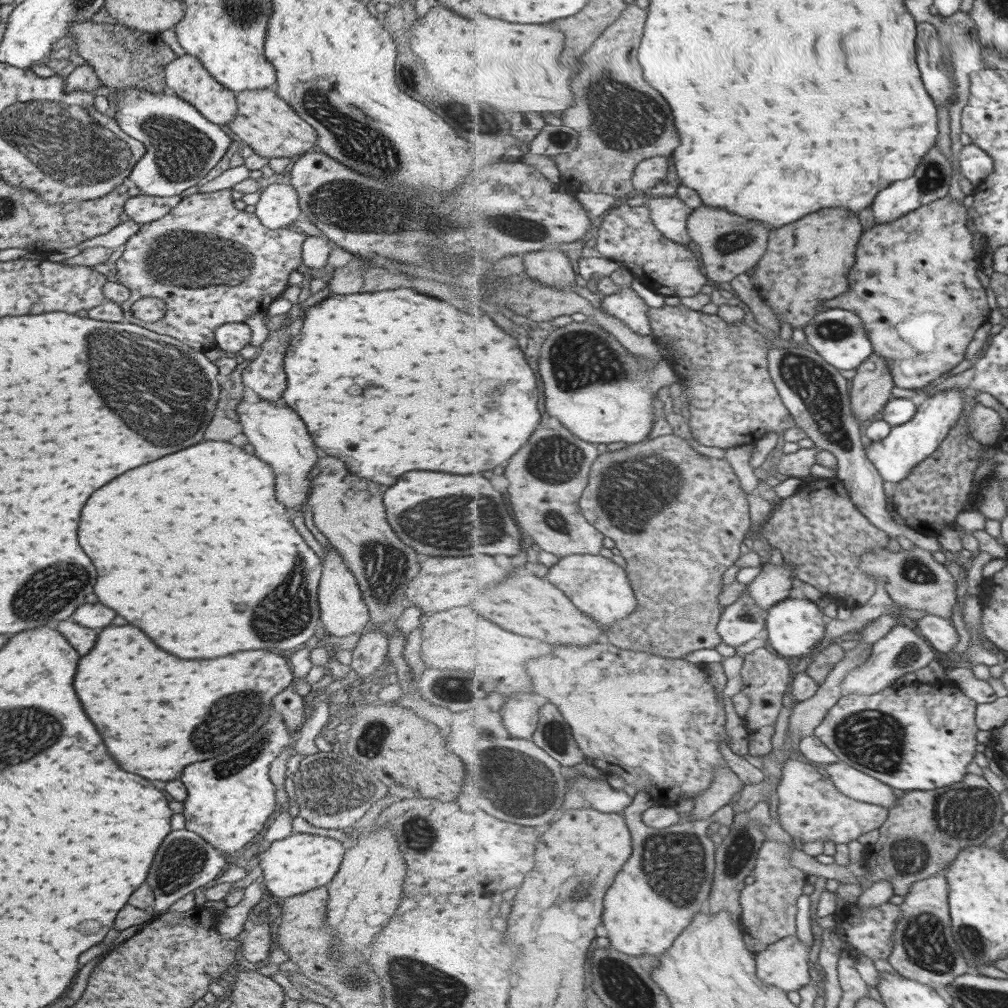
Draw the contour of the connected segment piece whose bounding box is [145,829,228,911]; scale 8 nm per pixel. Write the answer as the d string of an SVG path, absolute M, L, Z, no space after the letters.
M185 829L172 830L159 844L151 868L147 872L145 884L153 894L152 908L155 911L165 910L185 894L189 894L200 886L208 886L227 868L227 855L218 852L211 844L203 840L198 834Z

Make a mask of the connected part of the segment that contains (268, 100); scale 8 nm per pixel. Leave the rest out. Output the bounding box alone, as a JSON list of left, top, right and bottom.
[226,88,316,158]

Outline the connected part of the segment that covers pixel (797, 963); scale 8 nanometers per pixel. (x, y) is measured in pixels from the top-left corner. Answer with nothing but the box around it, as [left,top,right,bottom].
[757,936,818,992]

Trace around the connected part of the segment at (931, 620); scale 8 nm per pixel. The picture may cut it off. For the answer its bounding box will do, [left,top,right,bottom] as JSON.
[912,614,959,654]

